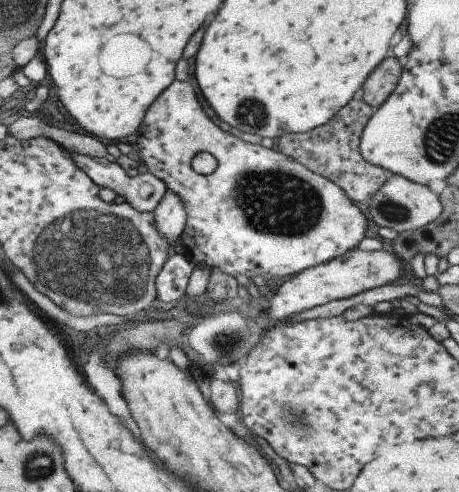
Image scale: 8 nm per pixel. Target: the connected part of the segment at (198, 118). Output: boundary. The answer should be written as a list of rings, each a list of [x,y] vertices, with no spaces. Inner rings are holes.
[[[188,79],[185,82],[176,80],[161,96],[158,96],[154,105],[150,105],[149,112],[146,113],[145,123],[138,129],[136,136],[142,163],[144,163],[144,170],[154,173],[156,177],[160,177],[160,179],[166,183],[168,191],[172,190],[174,193],[178,193],[180,199],[184,201],[184,205],[186,205],[184,209],[186,209],[188,214],[188,223],[187,229],[184,229],[184,233],[181,236],[182,249],[185,249],[183,252],[185,256],[189,257],[190,261],[198,268],[205,265],[210,271],[215,268],[231,277],[245,275],[249,279],[252,279],[259,275],[264,279],[268,279],[268,281],[280,279],[280,277],[290,277],[290,275],[297,276],[307,269],[345,256],[346,253],[352,251],[354,247],[360,243],[360,239],[362,239],[364,233],[366,233],[366,219],[364,219],[364,215],[362,215],[362,213],[358,211],[358,207],[350,201],[351,197],[341,186],[330,181],[330,178],[308,169],[308,167],[302,165],[302,162],[288,157],[288,155],[282,153],[280,150],[274,151],[274,149],[266,148],[264,145],[247,143],[235,137],[232,133],[220,129],[220,127],[208,117],[208,113],[204,111],[202,103],[200,103],[200,99],[198,99],[198,95],[196,95],[196,91],[194,91],[194,87],[192,87],[192,83],[189,83]],[[204,151],[213,155],[217,160],[216,169],[208,175],[196,173],[196,171],[192,169],[193,155]]]

